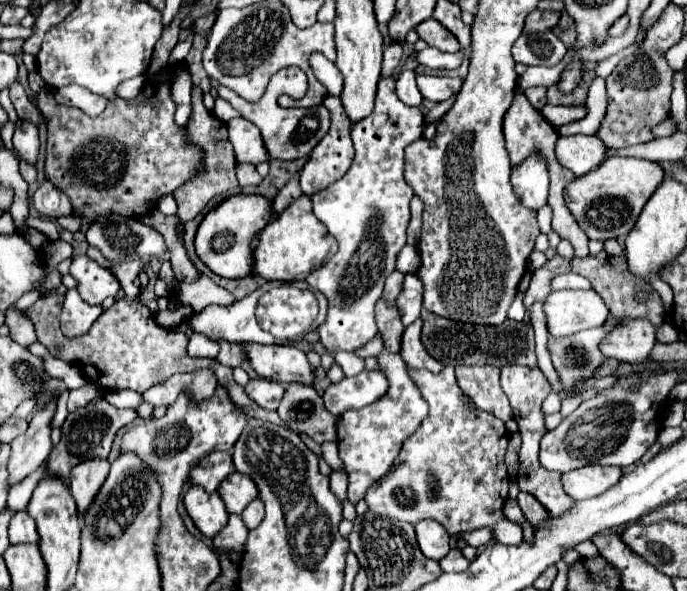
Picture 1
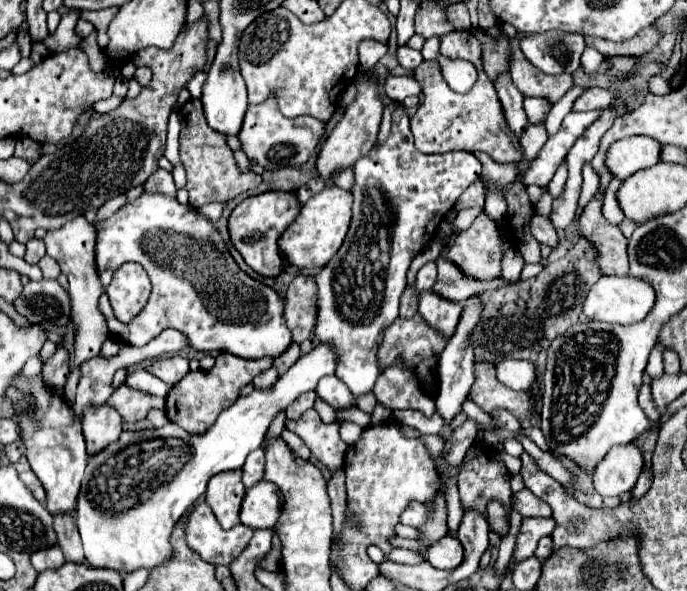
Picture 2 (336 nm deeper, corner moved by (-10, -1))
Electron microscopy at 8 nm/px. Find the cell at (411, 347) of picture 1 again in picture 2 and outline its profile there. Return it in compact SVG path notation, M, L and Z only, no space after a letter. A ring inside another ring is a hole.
M426 290L426 292L420 292L418 312L430 326L438 328L444 336L450 338L454 334L454 328L458 326L458 316L462 314L462 304L446 300L432 290Z

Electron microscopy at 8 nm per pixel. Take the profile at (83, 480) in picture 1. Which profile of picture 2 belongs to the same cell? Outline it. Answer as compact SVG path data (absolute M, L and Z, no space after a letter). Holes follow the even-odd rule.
M86 406L82 414L82 432L88 452L98 452L106 444L118 440L122 432L122 416L114 406Z

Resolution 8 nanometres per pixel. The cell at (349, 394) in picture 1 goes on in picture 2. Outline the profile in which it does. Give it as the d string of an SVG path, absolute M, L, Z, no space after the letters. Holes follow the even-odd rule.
M324 376L316 386L316 394L332 408L350 404L350 390L346 388L346 384L342 384L338 376Z

